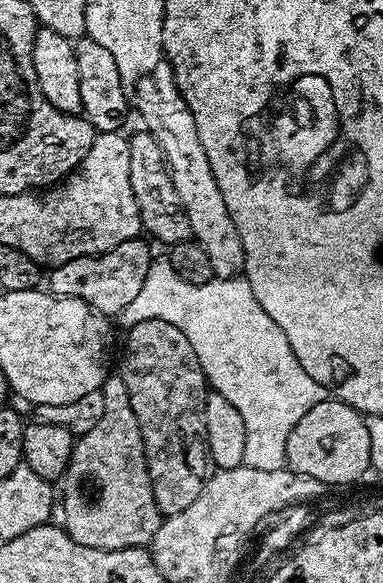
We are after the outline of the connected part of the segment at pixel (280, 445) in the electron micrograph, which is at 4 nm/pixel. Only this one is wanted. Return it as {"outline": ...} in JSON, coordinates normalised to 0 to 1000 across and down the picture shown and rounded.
{"outline":[[[439,443],[402,444],[373,484],[373,497],[363,497],[360,508],[334,525],[321,525],[313,549],[326,566],[386,549],[446,552],[446,559],[478,566],[478,573],[488,573],[488,587],[499,587],[499,595],[509,599],[509,614],[520,614],[530,628],[543,664],[564,678],[593,683],[593,690],[603,690],[603,696],[614,696],[634,715],[634,731],[645,738],[645,765],[634,770],[637,801],[666,806],[747,801],[749,751],[760,751],[760,738],[770,738],[781,717],[791,717],[812,696],[833,696],[833,690],[854,683],[854,674],[833,655],[822,655],[822,648],[812,648],[812,642],[791,635],[791,628],[781,628],[781,614],[770,614],[770,600],[760,600],[749,573],[739,573],[728,557],[700,542],[697,532],[676,525],[666,497],[655,497],[637,472],[590,480],[559,477],[538,487],[501,487],[457,470]]]}

